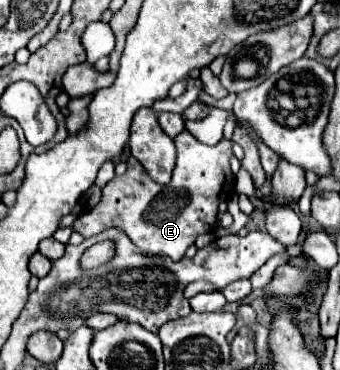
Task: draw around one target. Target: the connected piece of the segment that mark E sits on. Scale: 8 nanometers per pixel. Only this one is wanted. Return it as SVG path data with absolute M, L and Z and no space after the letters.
M183 130L173 140L177 146L177 164L167 186L155 184L145 174L143 166L135 158L129 158L127 172L123 176L115 176L105 184L97 208L81 214L73 224L73 230L89 238L105 228L119 226L145 254L161 254L169 256L171 260L181 260L185 256L185 250L195 242L199 234L215 230L217 206L230 198L227 192L233 194L233 142L223 138L219 144L207 146L201 144L193 134L189 134L189 130Z

